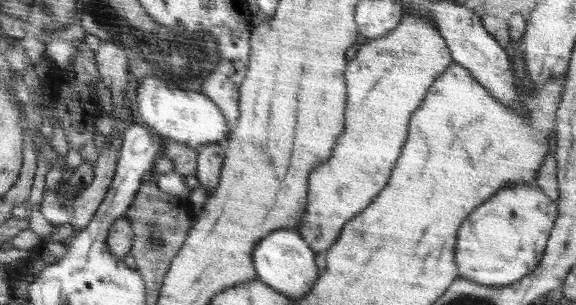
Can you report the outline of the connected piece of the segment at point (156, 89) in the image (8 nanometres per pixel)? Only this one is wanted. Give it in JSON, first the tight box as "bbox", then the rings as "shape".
{"bbox":[131,77,230,149],"shape":[[[155,77],[144,78],[136,91],[135,106],[131,107],[131,110],[137,111],[143,125],[147,125],[164,138],[170,138],[175,142],[197,149],[207,143],[224,145],[225,140],[229,138],[230,120],[213,99],[203,96],[199,92],[187,92],[187,90],[180,89]]]}

